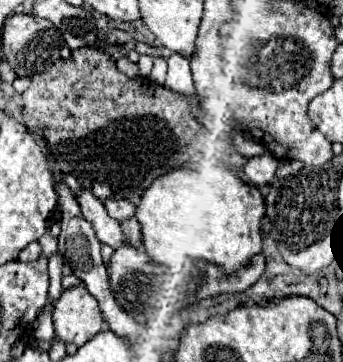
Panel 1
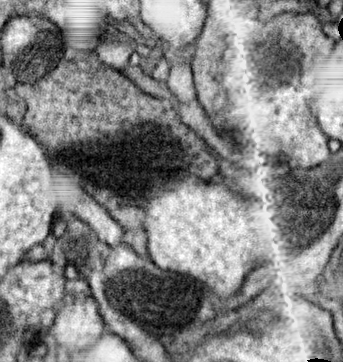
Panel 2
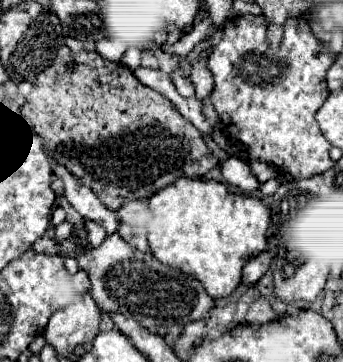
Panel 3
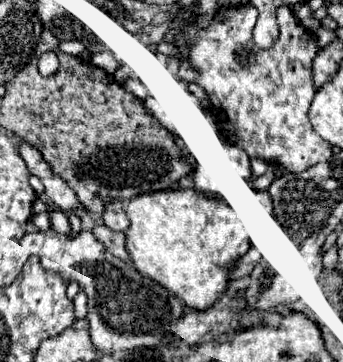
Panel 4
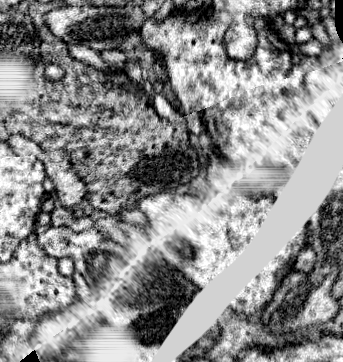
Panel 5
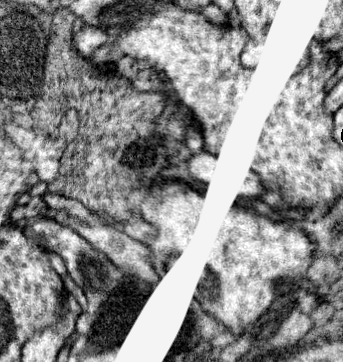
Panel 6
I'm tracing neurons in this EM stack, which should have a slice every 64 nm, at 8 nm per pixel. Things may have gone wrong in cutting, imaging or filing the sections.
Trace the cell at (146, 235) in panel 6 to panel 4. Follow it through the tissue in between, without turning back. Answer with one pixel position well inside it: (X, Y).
(114, 218)

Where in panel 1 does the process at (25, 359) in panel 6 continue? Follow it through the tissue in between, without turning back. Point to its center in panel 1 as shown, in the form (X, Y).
(77, 319)

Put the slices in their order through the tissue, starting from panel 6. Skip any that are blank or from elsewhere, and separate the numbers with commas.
6, 5, 4, 3, 2, 1

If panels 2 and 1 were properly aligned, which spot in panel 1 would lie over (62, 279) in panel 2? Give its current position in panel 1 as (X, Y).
(60, 277)

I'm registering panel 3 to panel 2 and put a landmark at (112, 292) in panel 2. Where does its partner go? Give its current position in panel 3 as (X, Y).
(111, 284)

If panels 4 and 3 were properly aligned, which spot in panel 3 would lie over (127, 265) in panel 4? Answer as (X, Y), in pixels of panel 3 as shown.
(152, 262)

